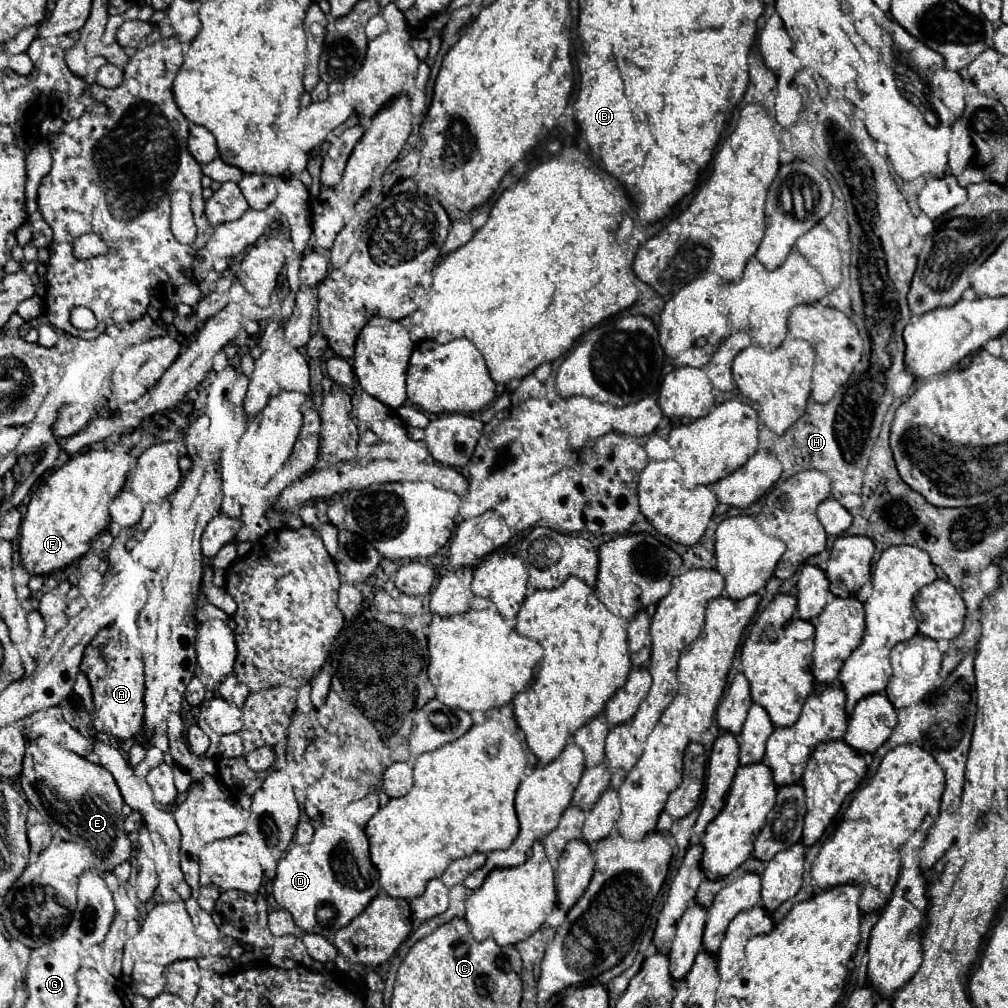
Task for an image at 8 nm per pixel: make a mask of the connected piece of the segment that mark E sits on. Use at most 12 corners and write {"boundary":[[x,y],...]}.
{"boundary":[[27,743],[23,795],[59,837],[111,871],[131,857],[103,765]]}

